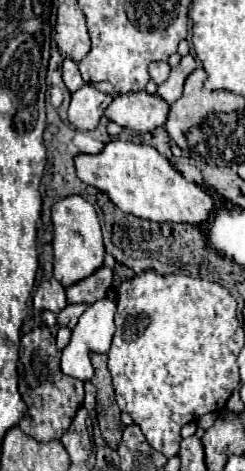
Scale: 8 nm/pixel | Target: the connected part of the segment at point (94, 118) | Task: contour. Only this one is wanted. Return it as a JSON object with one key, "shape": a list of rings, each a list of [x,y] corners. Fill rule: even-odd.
{"shape":[[[84,84],[72,94],[72,102],[68,108],[68,120],[78,130],[94,130],[100,122],[100,116],[114,100],[112,94],[96,90],[92,84]]]}

